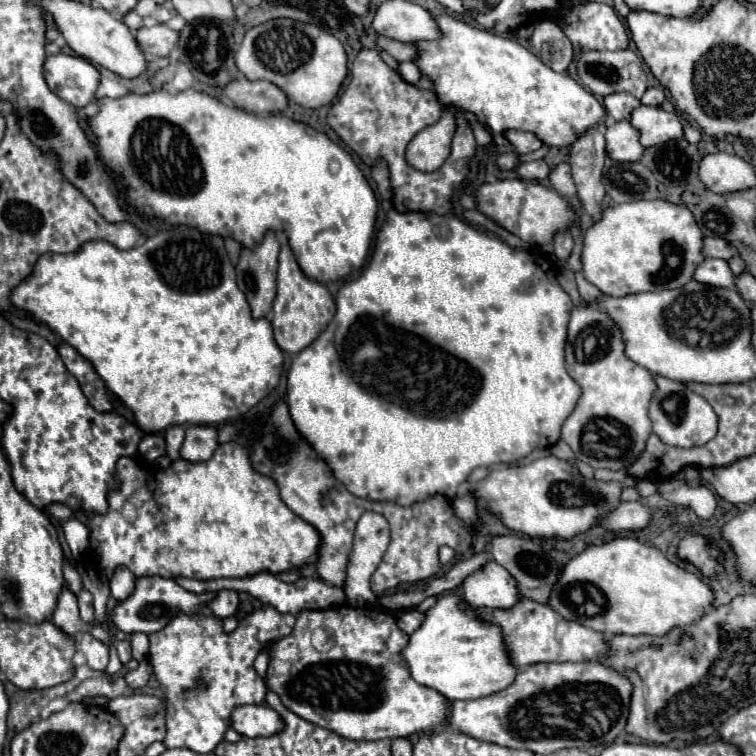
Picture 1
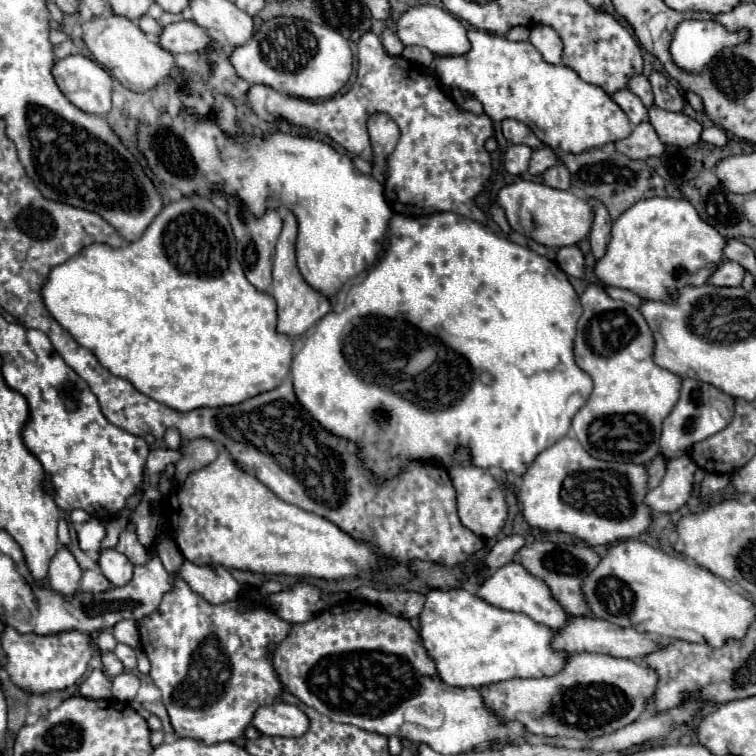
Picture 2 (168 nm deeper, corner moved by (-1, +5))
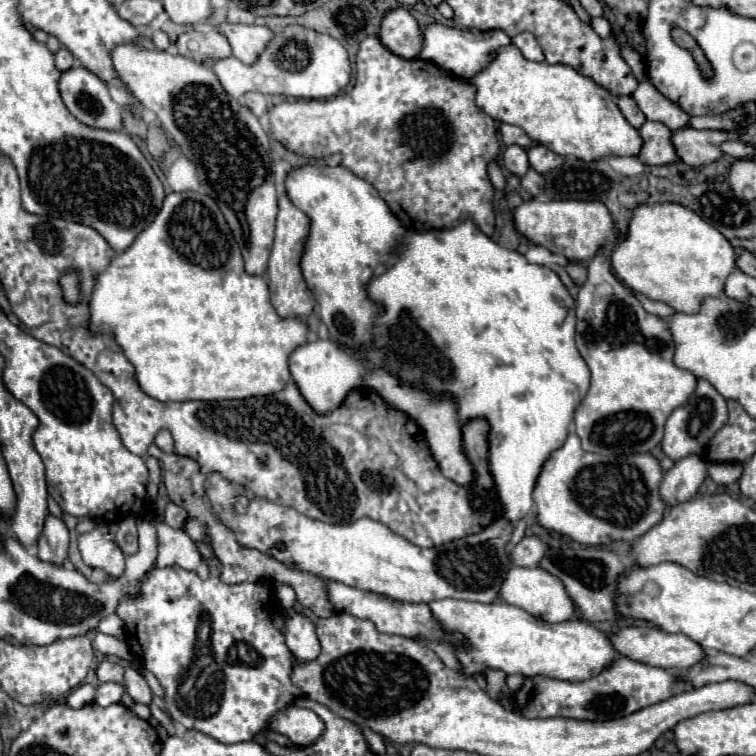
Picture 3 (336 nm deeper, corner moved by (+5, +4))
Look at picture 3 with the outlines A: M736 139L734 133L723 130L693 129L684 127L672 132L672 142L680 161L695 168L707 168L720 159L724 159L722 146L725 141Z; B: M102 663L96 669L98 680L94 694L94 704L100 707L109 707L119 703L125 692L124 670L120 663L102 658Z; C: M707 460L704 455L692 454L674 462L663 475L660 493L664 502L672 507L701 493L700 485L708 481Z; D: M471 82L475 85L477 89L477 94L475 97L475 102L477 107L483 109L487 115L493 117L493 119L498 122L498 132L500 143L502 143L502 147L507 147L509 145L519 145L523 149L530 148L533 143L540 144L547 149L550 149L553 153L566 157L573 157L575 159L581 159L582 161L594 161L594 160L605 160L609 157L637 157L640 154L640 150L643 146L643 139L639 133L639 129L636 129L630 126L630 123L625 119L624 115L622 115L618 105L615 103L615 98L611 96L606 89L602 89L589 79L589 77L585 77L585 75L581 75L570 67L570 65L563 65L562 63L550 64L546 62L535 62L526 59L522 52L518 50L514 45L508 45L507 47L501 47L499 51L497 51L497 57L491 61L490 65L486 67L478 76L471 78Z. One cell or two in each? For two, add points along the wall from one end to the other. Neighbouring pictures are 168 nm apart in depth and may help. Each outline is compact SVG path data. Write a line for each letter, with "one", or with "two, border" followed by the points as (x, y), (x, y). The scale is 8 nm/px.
A: one
B: two, border (98, 684), (102, 682), (116, 682), (123, 687)
C: one
D: two, border (498, 123), (508, 122), (516, 124), (533, 142)

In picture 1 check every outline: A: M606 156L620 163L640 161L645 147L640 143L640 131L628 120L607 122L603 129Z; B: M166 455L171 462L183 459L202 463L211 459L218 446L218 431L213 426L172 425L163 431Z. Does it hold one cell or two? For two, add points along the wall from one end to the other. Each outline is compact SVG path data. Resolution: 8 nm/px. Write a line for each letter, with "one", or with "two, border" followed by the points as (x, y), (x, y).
A: one
B: two, border (186, 426), (184, 439), (179, 448), (180, 457)

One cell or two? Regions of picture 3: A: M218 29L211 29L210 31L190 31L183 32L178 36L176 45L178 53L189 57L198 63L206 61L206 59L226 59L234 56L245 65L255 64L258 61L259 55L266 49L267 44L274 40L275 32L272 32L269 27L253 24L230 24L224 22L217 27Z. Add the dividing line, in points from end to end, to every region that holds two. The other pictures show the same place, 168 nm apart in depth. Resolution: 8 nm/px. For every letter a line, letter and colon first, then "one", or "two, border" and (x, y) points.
A: two, border (216, 29), (227, 38), (233, 55)

